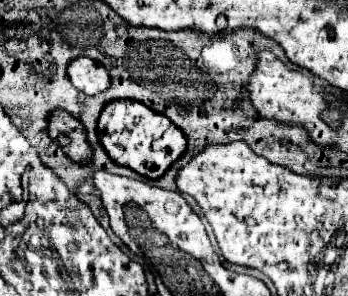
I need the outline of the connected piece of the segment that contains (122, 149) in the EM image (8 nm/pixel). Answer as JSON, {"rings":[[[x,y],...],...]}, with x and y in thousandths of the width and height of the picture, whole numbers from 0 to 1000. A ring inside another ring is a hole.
{"rings":[[[385,338],[316,345],[282,399],[282,459],[333,554],[368,561],[431,608],[471,595],[477,574],[534,520],[534,459],[523,439],[500,426],[477,392]]]}

